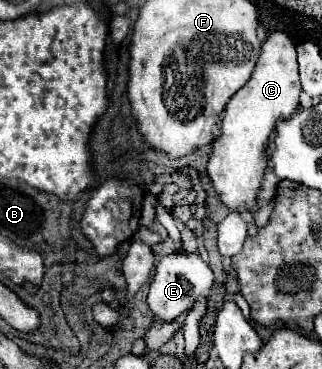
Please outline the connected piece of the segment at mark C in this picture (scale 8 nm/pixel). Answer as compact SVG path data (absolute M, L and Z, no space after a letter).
M272 32L262 44L262 54L256 62L252 78L228 102L220 124L220 136L212 142L210 160L206 164L206 172L208 178L212 180L212 188L216 190L218 200L232 212L254 208L262 186L264 170L268 166L266 164L268 138L280 120L288 120L298 110L300 92L302 88L298 78L296 48L288 34Z

